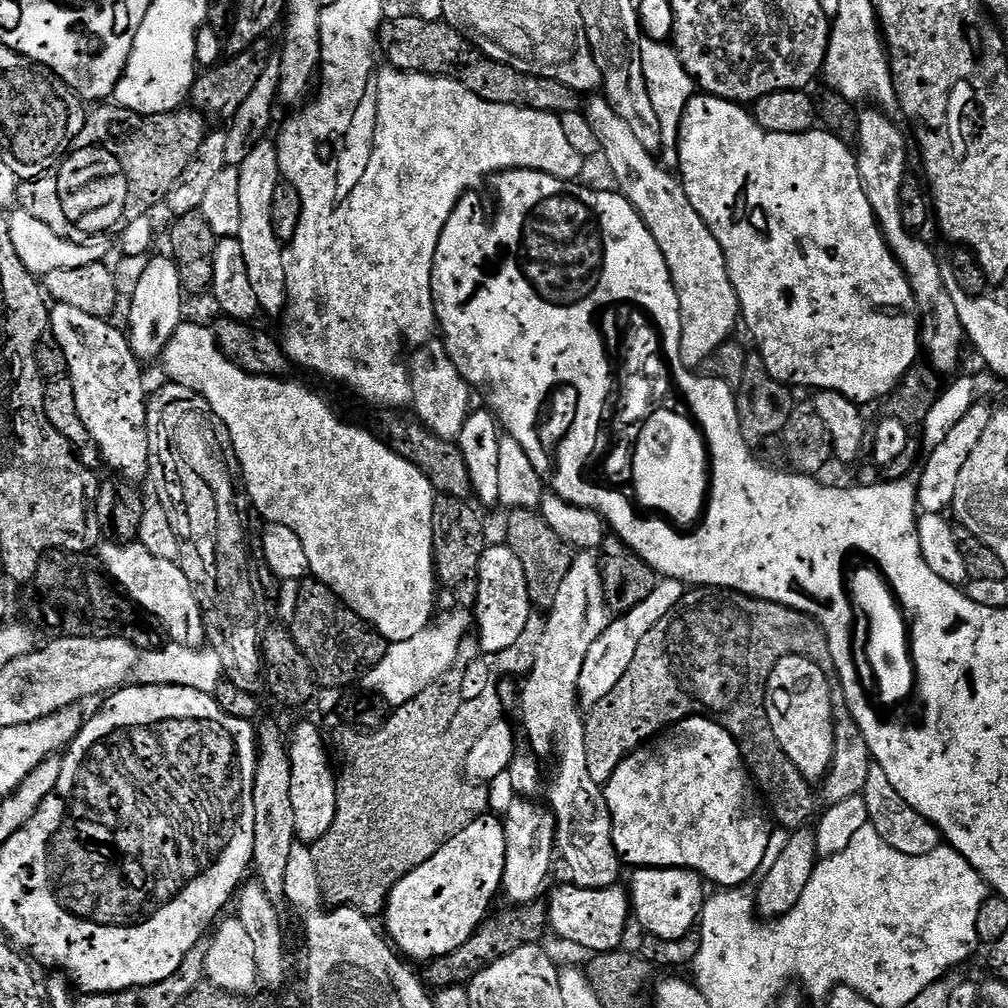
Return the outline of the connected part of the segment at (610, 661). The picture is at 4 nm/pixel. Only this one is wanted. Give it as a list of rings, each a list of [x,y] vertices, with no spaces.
[[[661,579],[646,602],[634,606],[634,610],[617,615],[608,623],[606,630],[602,630],[598,642],[590,646],[586,662],[582,662],[582,674],[578,674],[576,683],[579,703],[583,707],[585,704],[585,709],[590,710],[595,704],[602,702],[602,698],[606,698],[606,694],[610,694],[610,690],[614,690],[614,686],[622,682],[622,674],[626,674],[626,670],[630,670],[630,662],[634,662],[634,650],[638,650],[638,642],[642,642],[642,638],[650,634],[650,630],[654,630],[654,626],[662,622],[662,618],[666,618],[666,614],[671,612],[685,591],[686,585],[681,580]]]

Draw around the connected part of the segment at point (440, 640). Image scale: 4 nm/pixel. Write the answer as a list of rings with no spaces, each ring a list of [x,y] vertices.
[[[464,606],[457,607],[458,610],[452,610],[440,615],[435,619],[432,625],[424,628],[416,635],[414,640],[393,641],[383,655],[378,666],[365,673],[362,678],[365,691],[379,696],[389,707],[397,708],[408,701],[412,701],[423,688],[424,678],[424,654],[422,652],[421,642],[426,642],[426,674],[427,679],[439,679],[453,666],[457,657],[460,642],[469,635],[474,626],[473,613]]]

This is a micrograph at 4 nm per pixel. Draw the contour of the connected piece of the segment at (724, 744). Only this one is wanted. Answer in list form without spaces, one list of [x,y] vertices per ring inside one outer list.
[[[693,714],[685,716],[683,720],[677,720],[667,734],[661,735],[655,742],[649,743],[647,746],[641,746],[635,752],[631,752],[629,756],[625,756],[620,765],[614,770],[612,777],[608,779],[607,784],[603,785],[603,790],[610,810],[610,818],[612,819],[614,846],[625,865],[632,864],[631,866],[635,866],[637,869],[688,868],[690,871],[699,872],[709,885],[716,884],[712,886],[726,889],[747,885],[747,880],[756,871],[759,873],[769,859],[768,841],[770,833],[768,833],[768,824],[770,825],[770,820],[762,807],[761,801],[758,799],[758,792],[750,779],[750,773],[744,767],[744,757],[740,755],[740,747],[736,745],[736,740],[724,727],[703,714]]]

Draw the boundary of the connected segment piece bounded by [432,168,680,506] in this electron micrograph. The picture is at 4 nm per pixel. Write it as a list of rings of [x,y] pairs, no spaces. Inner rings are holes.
[[[526,168],[497,172],[487,181],[486,188],[492,191],[496,200],[483,200],[476,190],[465,192],[450,214],[436,247],[436,261],[432,267],[432,298],[438,309],[439,327],[444,327],[444,349],[471,387],[476,390],[481,388],[485,398],[496,404],[494,415],[497,421],[502,422],[507,435],[522,446],[539,476],[547,477],[548,468],[552,471],[551,491],[566,502],[585,506],[586,498],[582,495],[585,496],[590,485],[580,481],[580,464],[584,464],[584,456],[588,456],[588,448],[592,448],[592,436],[596,436],[596,420],[600,420],[600,404],[604,404],[604,392],[608,392],[608,364],[604,364],[604,348],[600,348],[600,340],[596,340],[596,332],[592,332],[592,312],[596,312],[600,304],[608,304],[608,300],[640,300],[640,304],[648,304],[648,308],[656,312],[660,324],[664,324],[668,340],[675,345],[680,338],[678,294],[672,285],[666,258],[662,250],[658,250],[658,242],[654,242],[654,234],[650,234],[646,222],[636,213],[635,206],[627,196],[621,196],[619,191],[595,192],[592,188],[583,188],[580,182],[563,180],[548,172]]]

